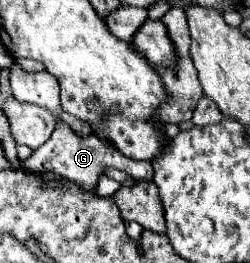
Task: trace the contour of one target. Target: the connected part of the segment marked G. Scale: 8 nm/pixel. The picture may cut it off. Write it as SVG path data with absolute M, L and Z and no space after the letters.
M59 122L51 140L47 140L41 148L37 148L33 152L31 158L23 160L23 166L27 170L33 170L33 172L55 172L67 180L73 180L75 184L79 184L83 190L93 190L101 172L111 166L121 171L126 172L129 176L134 178L140 178L141 180L153 179L153 168L151 168L151 162L139 162L139 160L133 160L124 156L113 144L109 144L109 140L103 140L103 138L97 138L97 136L87 136L87 138L81 138L77 136L65 122Z

